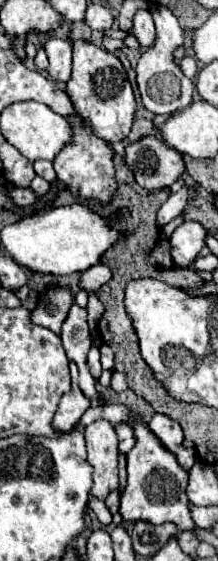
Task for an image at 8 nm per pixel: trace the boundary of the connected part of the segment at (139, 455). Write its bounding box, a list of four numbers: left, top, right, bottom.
[119,417,197,531]

